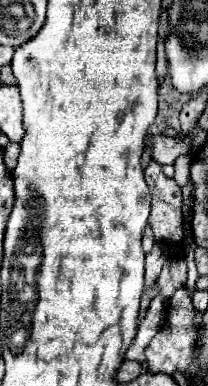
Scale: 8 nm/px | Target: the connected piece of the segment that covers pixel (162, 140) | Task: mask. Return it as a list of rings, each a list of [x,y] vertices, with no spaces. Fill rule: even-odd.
[[[158,134],[158,136],[150,136],[146,148],[152,152],[152,160],[164,166],[164,164],[174,164],[178,156],[186,154],[192,148],[192,142],[188,138],[178,140],[178,138]]]

